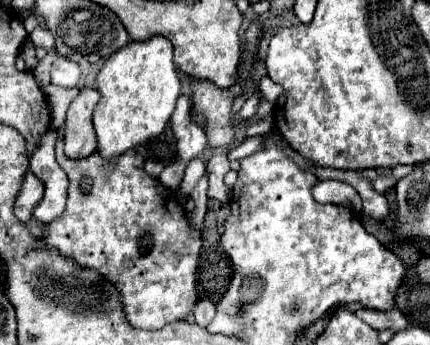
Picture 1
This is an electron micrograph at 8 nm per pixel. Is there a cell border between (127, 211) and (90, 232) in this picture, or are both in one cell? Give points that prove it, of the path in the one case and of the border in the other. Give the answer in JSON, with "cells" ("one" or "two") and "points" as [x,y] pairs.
{"cells":"one","points":[[108,223]]}

